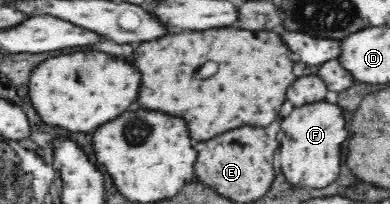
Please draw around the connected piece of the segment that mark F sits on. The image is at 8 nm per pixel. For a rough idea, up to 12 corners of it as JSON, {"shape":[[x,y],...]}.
{"shape":[[336,104],[280,122],[280,170],[294,188],[326,188],[348,132]]}

